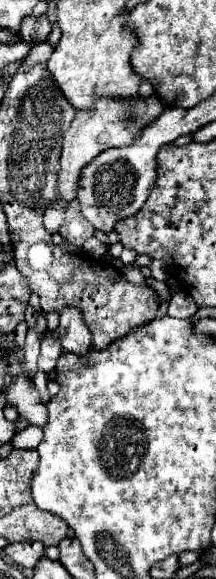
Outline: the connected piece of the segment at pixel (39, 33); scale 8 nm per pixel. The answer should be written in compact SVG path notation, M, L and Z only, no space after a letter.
M25 17L21 25L21 37L29 43L43 43L51 33L51 23L47 17Z

